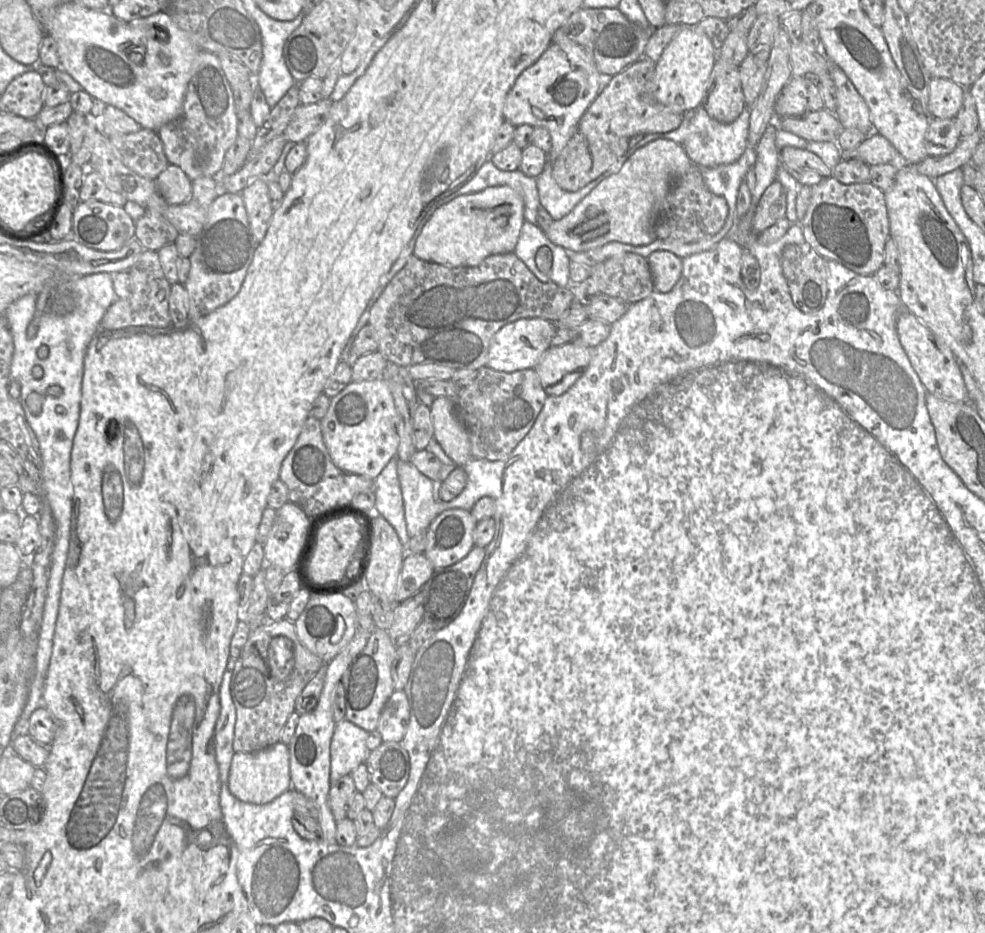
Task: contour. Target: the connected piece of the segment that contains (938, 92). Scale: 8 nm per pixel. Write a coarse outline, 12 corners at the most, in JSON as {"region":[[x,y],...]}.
{"region":[[932,78],[928,113],[955,119],[965,89],[946,79]]}

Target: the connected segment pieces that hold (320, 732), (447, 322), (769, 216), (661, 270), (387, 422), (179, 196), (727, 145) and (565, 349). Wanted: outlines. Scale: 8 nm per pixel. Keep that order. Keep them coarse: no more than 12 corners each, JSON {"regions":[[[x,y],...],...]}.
{"regions":[[[355,633],[327,665],[312,712],[287,745],[291,788],[316,803],[327,843],[336,843],[329,806],[331,696],[370,635]],[[514,252],[448,267],[412,254],[374,303],[377,351],[406,368],[487,367],[523,318],[574,296]],[[774,180],[766,188],[752,221],[760,234],[785,216],[786,193]],[[654,251],[647,261],[653,288],[671,291],[682,273],[682,259]],[[382,379],[330,398],[332,462],[376,479],[397,457],[397,410]],[[169,164],[155,185],[169,205],[184,204],[192,180]],[[702,106],[682,144],[691,162],[716,167],[748,146],[749,108],[730,124]],[[548,348],[534,368],[558,397],[588,368],[595,348]]]}

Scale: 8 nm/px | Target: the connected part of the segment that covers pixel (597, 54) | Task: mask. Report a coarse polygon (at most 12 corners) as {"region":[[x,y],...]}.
{"region":[[579,8],[551,43],[573,41],[604,79],[644,55],[651,28],[616,8]]}

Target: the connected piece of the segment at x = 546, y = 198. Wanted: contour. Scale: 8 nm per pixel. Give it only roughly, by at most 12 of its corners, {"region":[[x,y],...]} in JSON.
{"region":[[548,160],[536,177],[540,205],[553,221],[566,216],[620,160],[576,192],[560,189]]}

